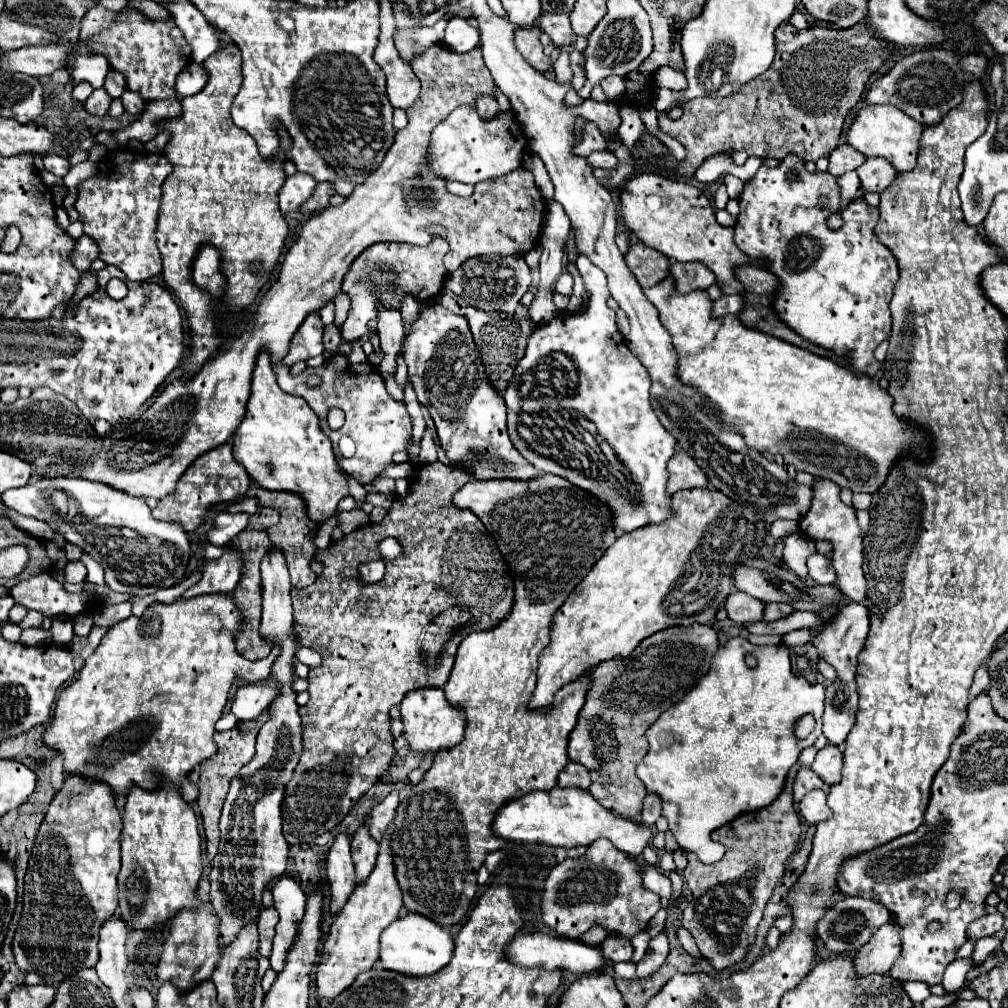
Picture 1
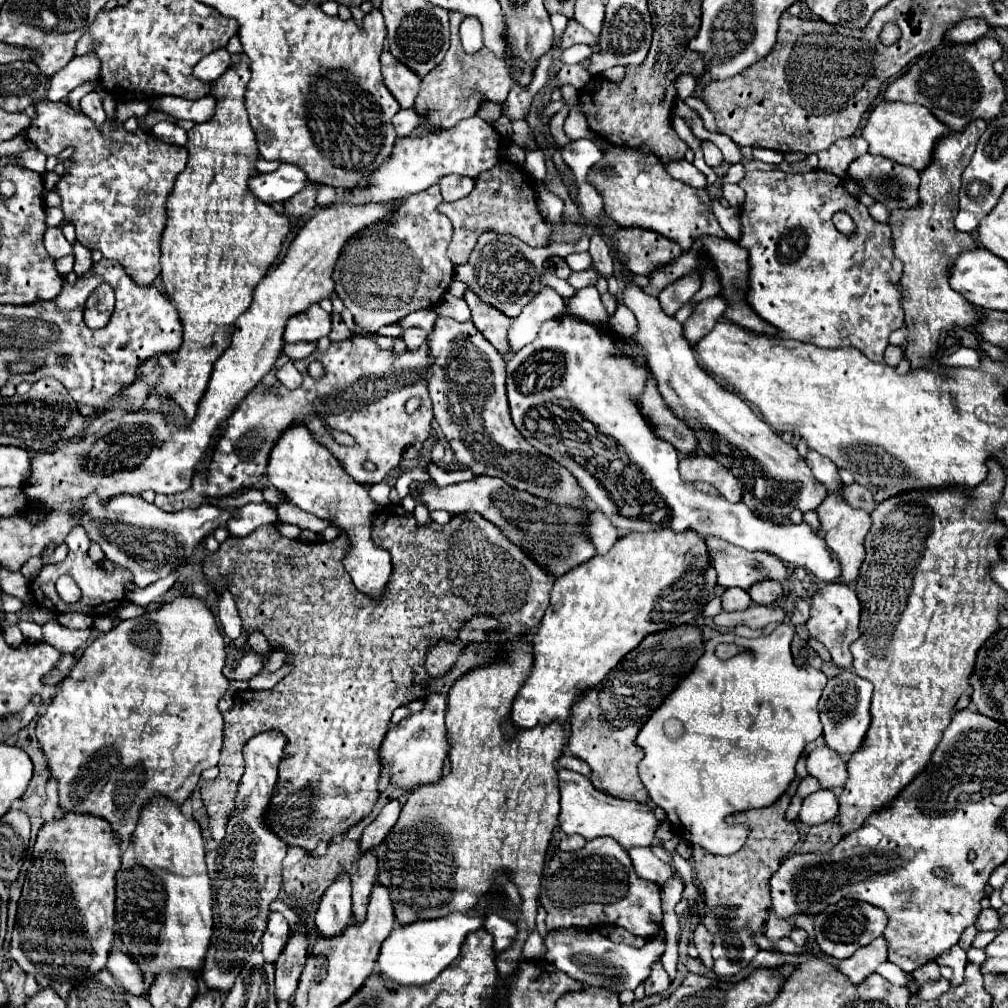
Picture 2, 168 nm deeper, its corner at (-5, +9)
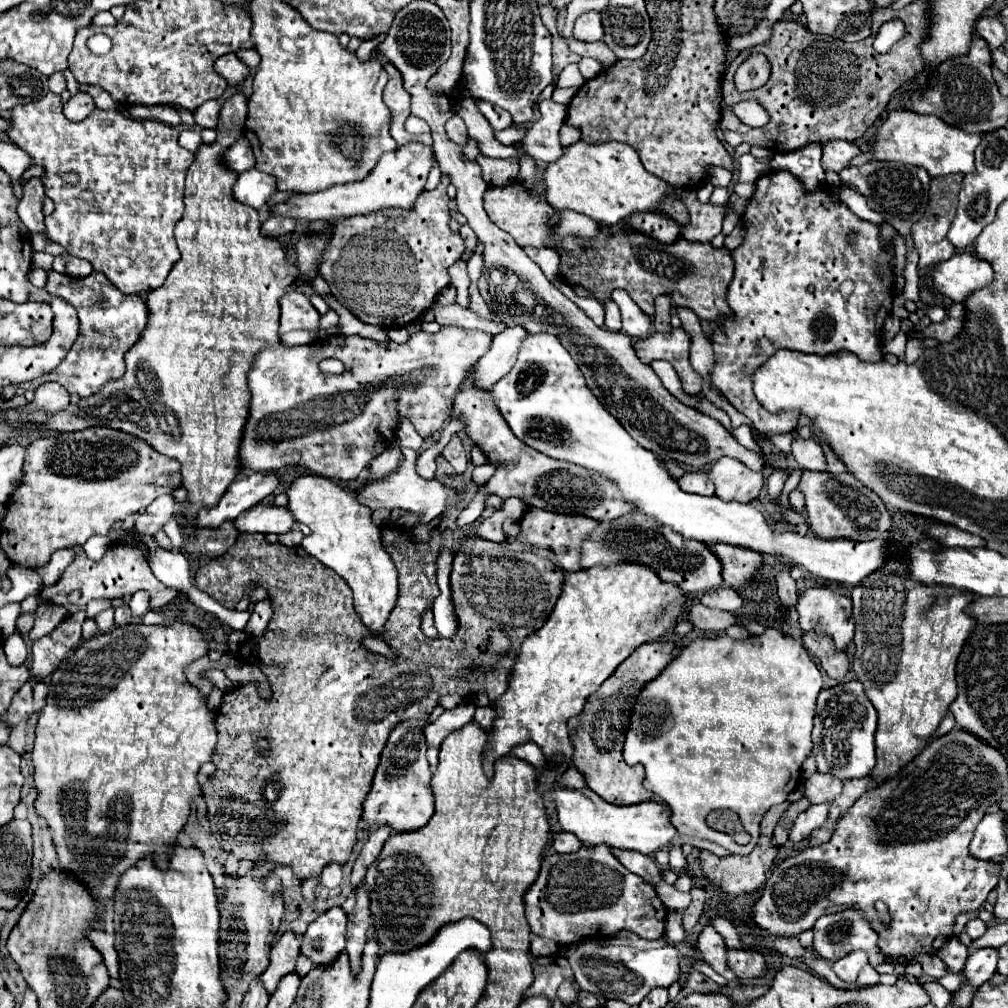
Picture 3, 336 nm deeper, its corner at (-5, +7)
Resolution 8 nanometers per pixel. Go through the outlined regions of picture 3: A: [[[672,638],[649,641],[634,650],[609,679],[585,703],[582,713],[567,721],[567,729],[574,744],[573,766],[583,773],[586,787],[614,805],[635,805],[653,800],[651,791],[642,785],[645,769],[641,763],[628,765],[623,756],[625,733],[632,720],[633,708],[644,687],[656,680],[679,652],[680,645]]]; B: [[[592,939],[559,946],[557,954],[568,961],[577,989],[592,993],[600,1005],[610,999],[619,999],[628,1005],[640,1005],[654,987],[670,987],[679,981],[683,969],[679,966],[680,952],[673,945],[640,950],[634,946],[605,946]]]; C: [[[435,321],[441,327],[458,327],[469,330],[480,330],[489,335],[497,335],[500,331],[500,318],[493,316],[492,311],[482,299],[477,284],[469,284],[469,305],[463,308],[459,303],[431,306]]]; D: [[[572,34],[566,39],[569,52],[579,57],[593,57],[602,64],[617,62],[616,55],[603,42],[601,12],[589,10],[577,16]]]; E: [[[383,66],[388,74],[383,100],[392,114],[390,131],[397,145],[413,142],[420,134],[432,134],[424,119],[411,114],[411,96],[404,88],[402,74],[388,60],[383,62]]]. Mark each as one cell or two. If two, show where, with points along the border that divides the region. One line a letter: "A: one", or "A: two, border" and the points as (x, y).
A: one
B: one
C: two, border (467, 308), (483, 318), (490, 319), (493, 317)
D: two, border (572, 36), (586, 41), (602, 40)
E: two, border (411, 114), (404, 121), (403, 128), (414, 136)

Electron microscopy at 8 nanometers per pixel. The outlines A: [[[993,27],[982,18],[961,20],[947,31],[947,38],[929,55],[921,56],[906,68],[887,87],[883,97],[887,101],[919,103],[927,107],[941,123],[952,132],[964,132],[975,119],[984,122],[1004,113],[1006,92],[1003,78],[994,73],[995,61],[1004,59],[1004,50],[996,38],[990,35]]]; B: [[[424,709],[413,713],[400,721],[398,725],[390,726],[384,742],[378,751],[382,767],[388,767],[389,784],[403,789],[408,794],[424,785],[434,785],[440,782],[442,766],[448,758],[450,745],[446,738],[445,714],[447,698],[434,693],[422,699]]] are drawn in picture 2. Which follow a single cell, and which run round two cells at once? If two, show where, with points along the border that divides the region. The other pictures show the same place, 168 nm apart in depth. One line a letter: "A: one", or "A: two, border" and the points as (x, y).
A: two, border (989, 35), (984, 35), (967, 43), (946, 41)
B: one

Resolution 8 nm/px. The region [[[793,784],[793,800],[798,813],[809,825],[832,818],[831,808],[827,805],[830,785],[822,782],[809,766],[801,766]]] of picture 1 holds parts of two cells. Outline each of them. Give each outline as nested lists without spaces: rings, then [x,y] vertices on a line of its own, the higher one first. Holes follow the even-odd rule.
[[[801,766],[801,769],[798,771],[793,784],[793,800],[795,804],[800,802],[805,797],[805,794],[811,790],[821,789],[825,793],[828,793],[828,790],[830,790],[830,785],[822,782],[821,777],[809,766]]]
[[[821,789],[807,792],[805,797],[796,804],[798,813],[809,825],[832,818],[831,808],[827,805],[828,793]]]

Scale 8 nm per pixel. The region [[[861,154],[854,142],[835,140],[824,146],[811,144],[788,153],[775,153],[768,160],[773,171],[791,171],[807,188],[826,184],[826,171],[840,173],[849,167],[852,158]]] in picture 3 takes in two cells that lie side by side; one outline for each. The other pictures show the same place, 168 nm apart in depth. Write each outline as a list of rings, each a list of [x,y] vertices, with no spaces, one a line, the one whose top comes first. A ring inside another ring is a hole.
[[[835,140],[822,146],[821,167],[823,171],[840,173],[849,167],[852,158],[861,154],[860,147],[854,142]]]
[[[811,144],[788,153],[775,153],[768,160],[773,171],[791,171],[807,188],[819,188],[826,184],[825,171],[821,167],[822,146]]]

